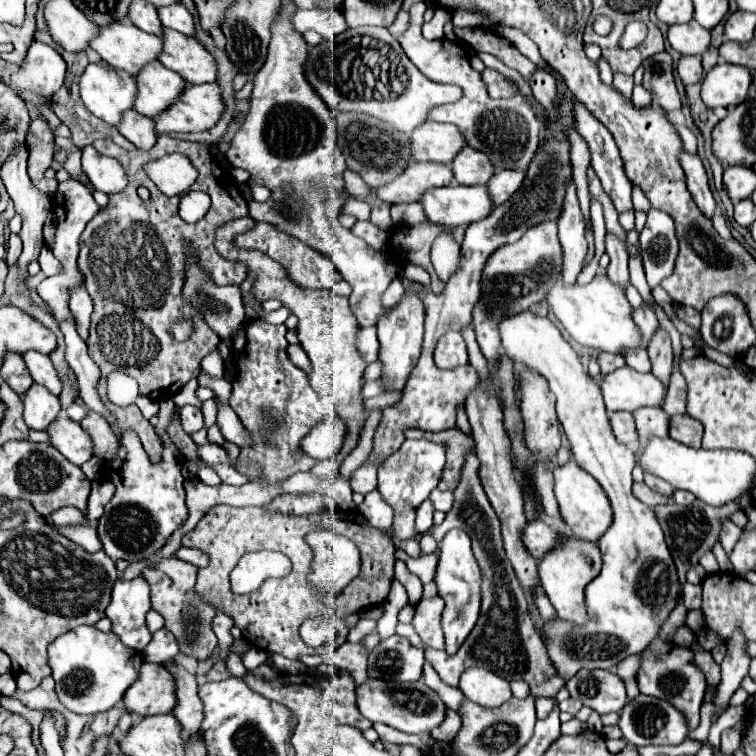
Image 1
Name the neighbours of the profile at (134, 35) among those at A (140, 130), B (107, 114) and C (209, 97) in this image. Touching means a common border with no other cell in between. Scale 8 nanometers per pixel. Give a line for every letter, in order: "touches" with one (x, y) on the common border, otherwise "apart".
A: apart
B: touches (116, 68)
C: apart

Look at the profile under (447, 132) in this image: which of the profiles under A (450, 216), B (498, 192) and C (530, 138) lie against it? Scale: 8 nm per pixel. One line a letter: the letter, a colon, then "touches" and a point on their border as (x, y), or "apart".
A: apart
B: apart
C: touches (451, 124)

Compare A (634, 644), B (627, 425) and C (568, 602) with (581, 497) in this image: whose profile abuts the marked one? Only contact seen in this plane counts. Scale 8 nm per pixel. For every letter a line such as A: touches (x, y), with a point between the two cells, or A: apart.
A: touches (603, 492)
B: apart
C: touches (581, 538)

